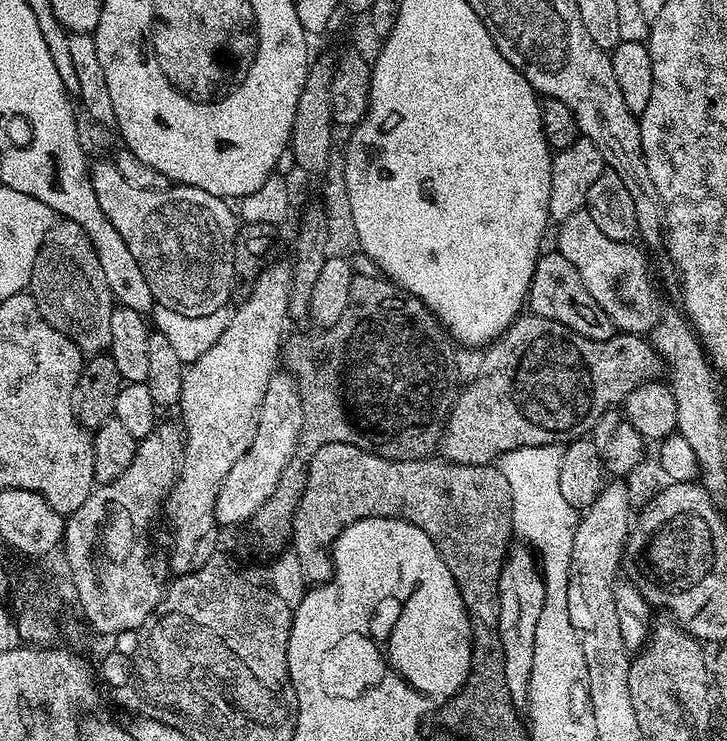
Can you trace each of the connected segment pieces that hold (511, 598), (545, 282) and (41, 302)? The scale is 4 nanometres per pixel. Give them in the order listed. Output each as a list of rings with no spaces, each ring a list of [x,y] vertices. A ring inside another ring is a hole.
[[[509,547],[500,567],[496,595],[496,625],[502,642],[504,677],[510,698],[516,706],[524,706],[528,702],[530,670],[534,668],[534,630],[538,630],[538,618],[542,618],[544,605],[544,577],[537,557],[527,547],[520,547]]]
[[[558,250],[545,251],[535,266],[531,286],[526,300],[529,311],[540,317],[550,318],[583,337],[594,341],[608,341],[617,335],[617,328],[610,322],[609,315],[594,301],[579,277],[578,270]]]
[[[63,218],[52,225],[44,245],[38,250],[38,258],[34,258],[30,291],[42,318],[46,318],[54,330],[70,337],[85,357],[99,356],[111,349],[112,291],[106,286],[98,254],[82,226]]]

